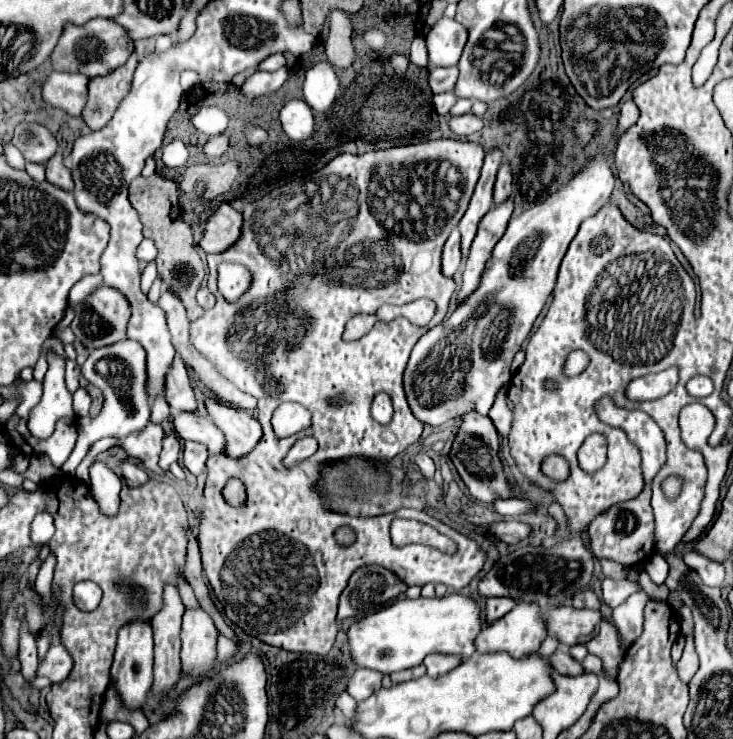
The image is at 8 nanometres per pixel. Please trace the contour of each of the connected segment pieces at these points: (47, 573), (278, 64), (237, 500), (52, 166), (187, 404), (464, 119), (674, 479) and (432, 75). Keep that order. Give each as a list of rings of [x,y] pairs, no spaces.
[[[49,554],[47,556],[47,560],[43,562],[43,566],[41,566],[41,570],[39,570],[39,574],[37,574],[37,580],[35,580],[35,588],[37,588],[37,592],[47,600],[49,598],[49,594],[51,594],[51,582],[53,582],[53,568],[55,568],[55,558],[53,558],[53,554]]]
[[[273,54],[273,56],[267,56],[261,64],[259,64],[259,70],[265,70],[265,72],[271,72],[271,70],[279,70],[285,66],[285,58],[283,54]]]
[[[229,480],[229,484],[227,484],[225,490],[223,490],[223,496],[225,496],[225,500],[229,500],[229,504],[233,504],[233,506],[243,504],[245,492],[243,492],[243,488],[241,488],[241,482],[239,482],[239,480]]]
[[[55,154],[53,158],[49,158],[49,162],[45,164],[47,168],[47,180],[51,184],[57,184],[65,190],[73,190],[73,180],[71,180],[71,172],[69,168],[63,164],[63,156]]]
[[[177,358],[173,360],[173,368],[165,380],[165,396],[173,412],[195,412],[197,410],[197,400],[191,388],[187,368]]]
[[[463,114],[463,116],[455,116],[449,120],[449,128],[451,132],[459,134],[459,136],[469,136],[473,132],[479,132],[481,126],[481,118],[473,116],[473,114]]]
[[[667,476],[661,486],[663,486],[663,494],[665,494],[666,498],[673,500],[679,495],[679,492],[681,492],[683,480],[681,480],[679,476]]]
[[[431,68],[429,70],[429,86],[433,90],[433,94],[439,92],[449,92],[453,90],[457,82],[457,68]]]

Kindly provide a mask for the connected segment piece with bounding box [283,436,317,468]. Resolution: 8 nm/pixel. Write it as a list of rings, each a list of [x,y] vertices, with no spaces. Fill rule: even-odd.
[[[305,436],[305,438],[299,438],[293,448],[289,450],[289,454],[283,458],[283,466],[285,468],[293,468],[297,462],[313,456],[317,452],[317,440],[311,438],[311,436]]]

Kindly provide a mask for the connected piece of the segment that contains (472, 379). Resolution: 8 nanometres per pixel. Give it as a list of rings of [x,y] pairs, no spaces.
[[[597,156],[569,184],[549,196],[549,200],[509,220],[507,232],[494,247],[477,292],[465,304],[457,306],[449,318],[427,330],[411,352],[403,386],[417,420],[429,426],[441,426],[471,410],[483,416],[489,412],[503,382],[511,380],[509,366],[513,356],[521,350],[521,344],[553,292],[557,270],[569,242],[583,220],[595,216],[595,212],[609,204],[613,186],[615,176],[609,162]]]

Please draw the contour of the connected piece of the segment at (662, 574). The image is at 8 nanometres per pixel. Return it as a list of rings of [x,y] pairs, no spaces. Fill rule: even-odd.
[[[653,554],[651,560],[647,562],[647,572],[655,584],[663,584],[669,574],[669,566],[661,554]]]

